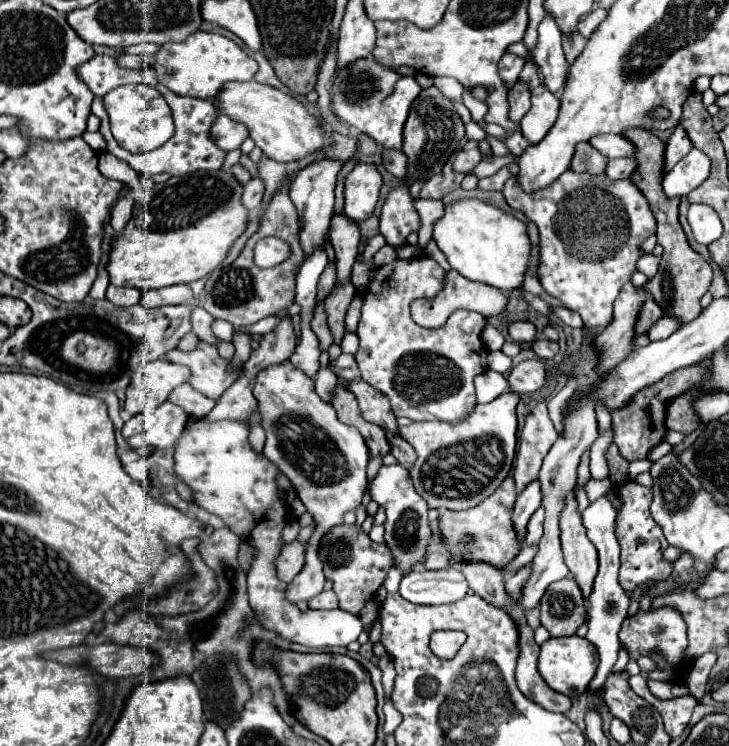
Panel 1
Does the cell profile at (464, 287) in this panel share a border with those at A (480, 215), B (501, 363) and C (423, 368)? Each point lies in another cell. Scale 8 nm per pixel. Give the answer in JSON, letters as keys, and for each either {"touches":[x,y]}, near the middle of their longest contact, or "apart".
{"A":{"touches":[479,281]},"B":"apart","C":{"touches":[449,315]}}

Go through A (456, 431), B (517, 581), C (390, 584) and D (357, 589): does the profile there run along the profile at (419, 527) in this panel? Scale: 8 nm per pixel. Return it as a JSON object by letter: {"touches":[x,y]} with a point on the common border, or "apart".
{"A":{"touches":[416,490]},"B":"apart","C":{"touches":[398,569]},"D":{"touches":[389,552]}}

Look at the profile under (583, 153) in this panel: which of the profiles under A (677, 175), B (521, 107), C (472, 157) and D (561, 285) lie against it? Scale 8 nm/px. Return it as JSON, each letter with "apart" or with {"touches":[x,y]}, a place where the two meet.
{"A":"apart","B":"apart","C":"apart","D":{"touches":[586,172]}}

